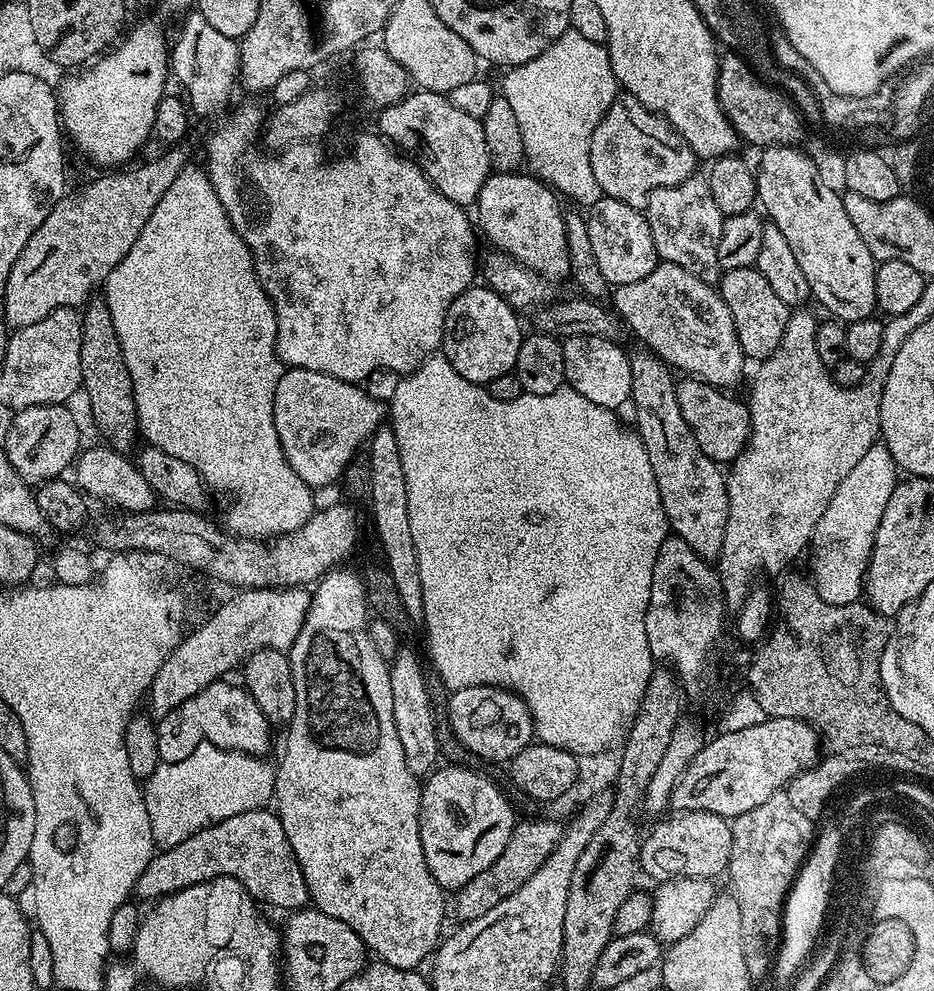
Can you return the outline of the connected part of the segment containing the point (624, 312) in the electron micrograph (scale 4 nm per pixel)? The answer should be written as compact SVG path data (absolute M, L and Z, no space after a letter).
M657 263L656 268L646 274L646 278L619 285L611 293L610 300L616 303L615 315L626 325L627 331L629 328L638 339L645 340L648 343L645 345L673 369L681 368L689 377L705 380L707 384L721 390L732 390L743 378L746 357L738 342L738 330L734 330L734 318L730 318L730 309L726 302L722 302L719 291L713 285L702 282L702 278L694 278L690 270L682 270L682 266L673 264Z

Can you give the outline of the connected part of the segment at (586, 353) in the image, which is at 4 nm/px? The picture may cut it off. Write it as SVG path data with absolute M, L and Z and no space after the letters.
M570 336L563 341L566 358L567 387L572 388L582 398L590 398L594 406L602 406L609 410L620 410L632 398L632 375L630 374L630 356L623 352L615 340L607 340L601 336Z

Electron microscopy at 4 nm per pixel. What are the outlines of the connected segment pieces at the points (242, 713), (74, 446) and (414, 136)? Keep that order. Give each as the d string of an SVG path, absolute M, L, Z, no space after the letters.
M224 678L214 681L198 694L194 694L194 698L182 702L182 706L170 710L170 714L155 721L161 761L180 762L203 743L213 744L231 752L244 752L247 756L265 755L270 731L266 714L262 714L258 702L254 702L247 687L239 683L227 684L228 682Z
M65 403L47 404L21 408L15 413L11 426L4 434L2 450L26 483L35 486L42 481L57 479L79 455L82 448L80 428L68 407Z
M423 90L409 91L403 100L391 104L389 108L379 109L378 116L380 116L379 135L395 144L401 152L411 154L439 192L446 194L446 198L450 198L450 202L455 204L475 205L486 178L493 171L490 154L486 151L486 134L482 134L479 119L471 117L463 110L458 110L458 106L454 106L452 99L445 93Z

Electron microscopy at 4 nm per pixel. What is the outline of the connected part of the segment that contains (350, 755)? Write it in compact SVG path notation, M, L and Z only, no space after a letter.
M341 566L327 572L315 585L312 592L312 605L302 622L302 630L298 630L295 642L290 649L292 673L294 674L294 694L296 695L296 713L291 724L287 725L288 741L284 744L284 753L280 756L280 764L275 765L276 790L275 799L280 799L278 815L282 822L282 830L286 830L286 838L290 838L290 846L298 858L298 866L302 866L302 874L306 878L308 895L311 903L321 912L330 914L330 918L338 918L350 926L364 943L364 947L377 961L395 968L421 967L424 959L435 953L444 928L444 896L445 889L430 874L430 866L426 866L426 854L422 854L422 834L420 833L420 789L421 781L406 766L406 754L402 754L402 742L398 742L398 730L394 730L394 694L390 694L390 664L372 645L369 636L370 609L368 595L364 589L361 573L347 572Z

